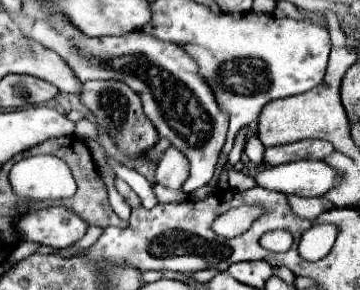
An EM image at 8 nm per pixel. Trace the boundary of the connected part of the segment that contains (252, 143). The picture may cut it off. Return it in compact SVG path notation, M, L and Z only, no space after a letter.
M252 136L252 138L248 138L248 140L246 140L244 154L250 158L250 162L254 162L254 164L262 164L264 144L258 140L258 136Z

